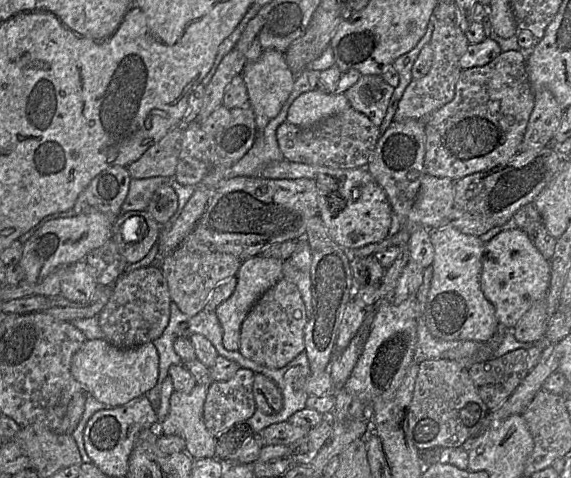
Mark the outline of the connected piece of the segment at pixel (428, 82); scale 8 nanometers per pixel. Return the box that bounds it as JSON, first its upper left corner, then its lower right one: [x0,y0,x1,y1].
[393,21,469,122]

